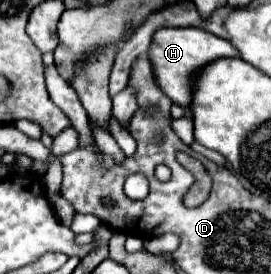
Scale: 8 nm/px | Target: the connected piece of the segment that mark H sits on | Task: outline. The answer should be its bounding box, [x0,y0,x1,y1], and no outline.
[148,28,238,110]

